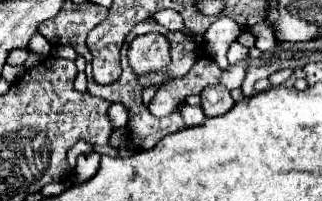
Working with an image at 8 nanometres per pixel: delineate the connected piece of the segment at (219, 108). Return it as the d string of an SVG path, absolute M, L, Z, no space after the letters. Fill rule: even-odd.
M220 84L208 86L208 90L202 90L200 96L202 96L204 116L208 116L208 118L222 116L234 106L234 100L232 100L230 92L224 86L220 86Z

